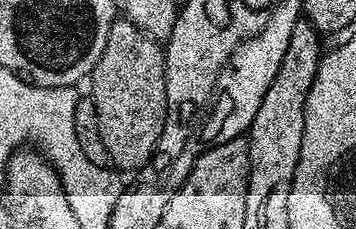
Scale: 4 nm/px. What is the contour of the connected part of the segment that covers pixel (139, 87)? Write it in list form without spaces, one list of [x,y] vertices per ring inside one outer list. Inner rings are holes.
[[[116,19],[105,43],[105,51],[101,51],[101,59],[97,59],[93,67],[89,84],[91,84],[89,95],[95,100],[97,123],[101,139],[105,143],[105,151],[109,151],[111,156],[111,165],[119,171],[142,169],[155,153],[167,118],[167,62],[164,46],[142,33],[133,22]]]

